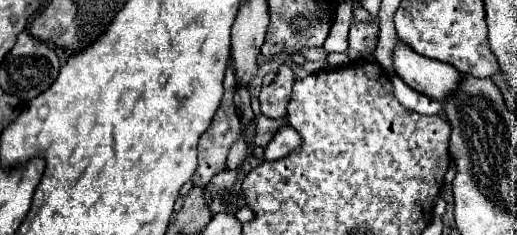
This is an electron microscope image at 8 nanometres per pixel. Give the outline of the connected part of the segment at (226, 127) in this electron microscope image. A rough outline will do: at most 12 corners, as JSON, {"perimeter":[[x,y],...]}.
{"perimeter":[[228,59],[224,97],[198,141],[194,187],[226,169],[228,151],[240,139],[232,101],[238,83]]}

